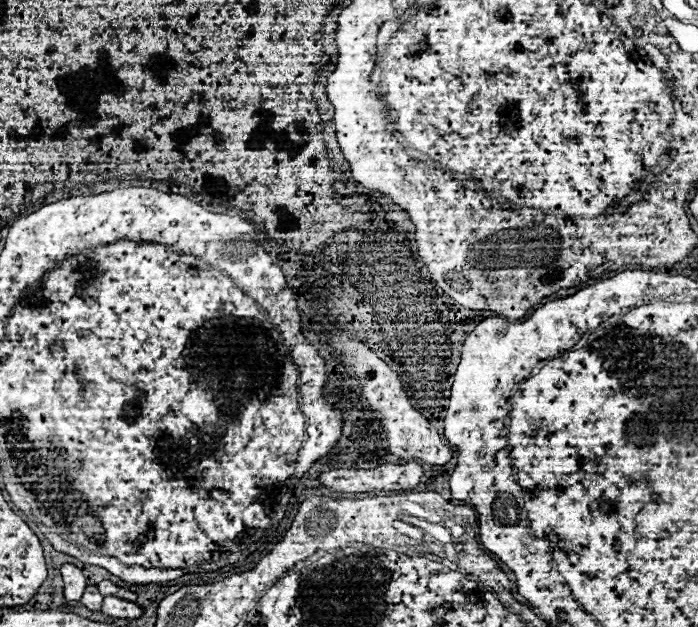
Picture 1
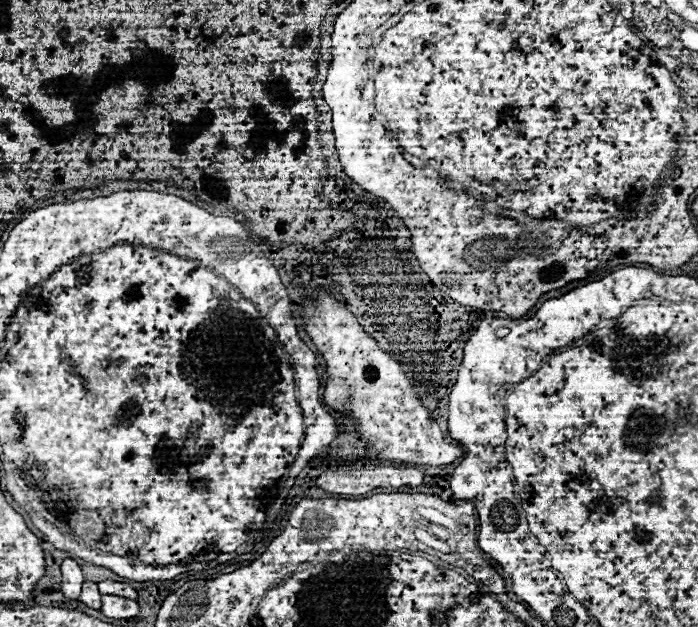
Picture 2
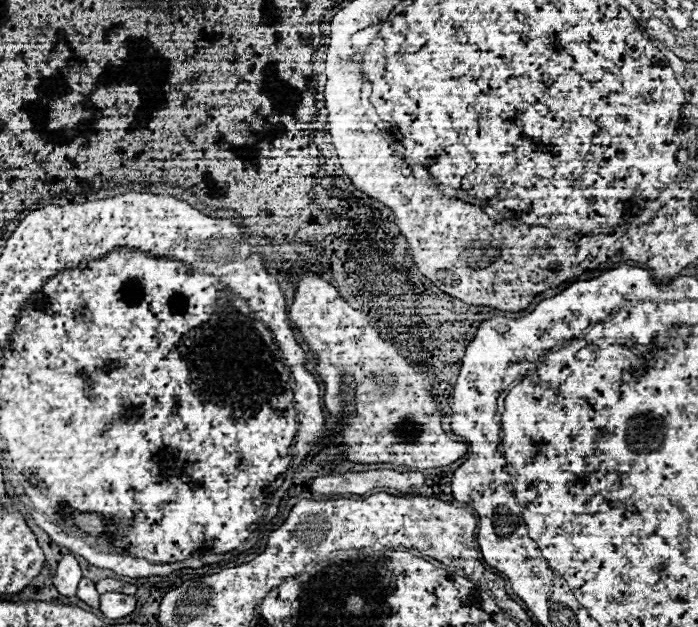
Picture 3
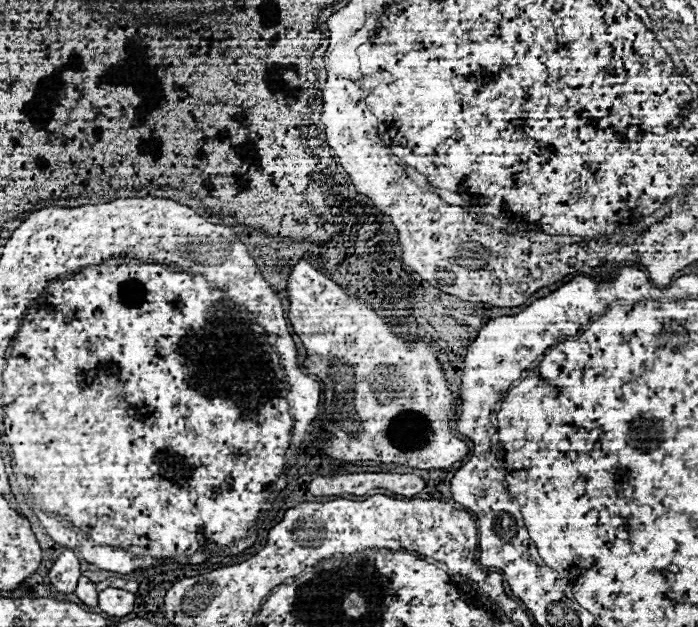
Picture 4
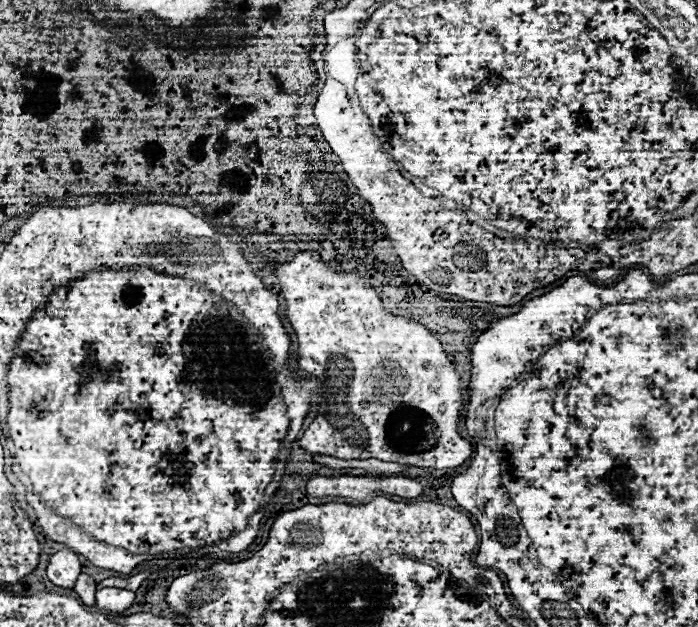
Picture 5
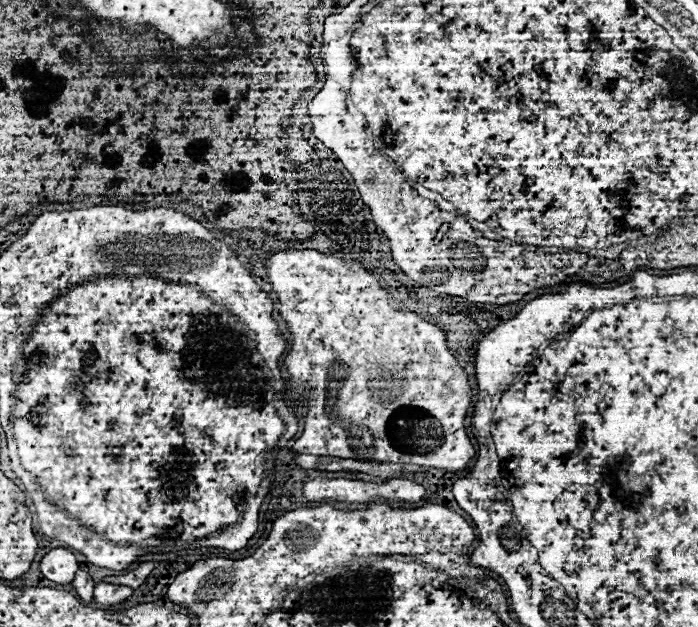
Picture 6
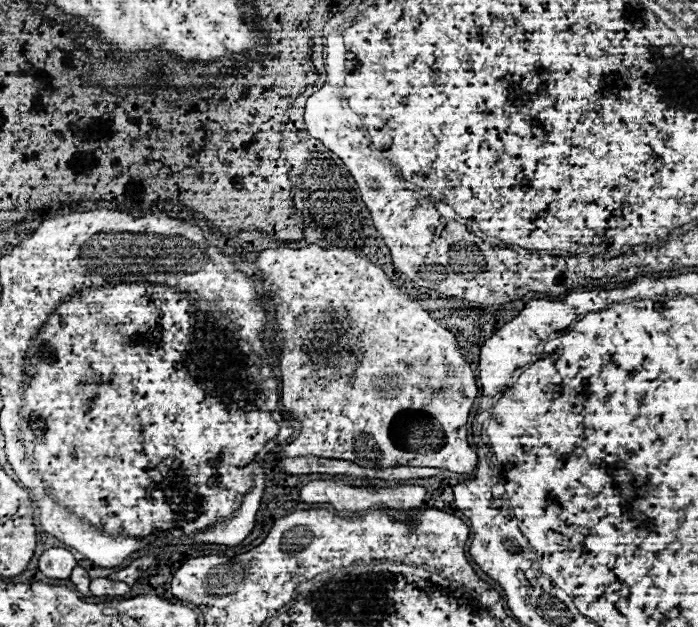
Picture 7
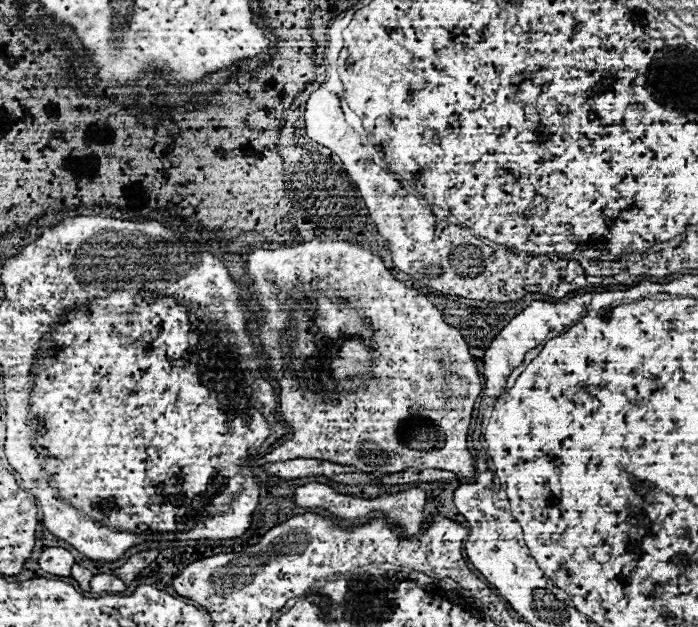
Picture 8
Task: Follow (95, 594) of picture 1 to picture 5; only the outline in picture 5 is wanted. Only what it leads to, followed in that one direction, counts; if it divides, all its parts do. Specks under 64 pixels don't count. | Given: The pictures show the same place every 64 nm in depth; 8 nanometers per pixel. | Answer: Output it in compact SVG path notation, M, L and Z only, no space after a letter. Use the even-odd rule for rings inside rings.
M80 574L76 584L74 584L74 590L78 592L78 596L82 598L84 604L92 606L94 604L94 594L96 594L96 582L88 576L88 574Z

